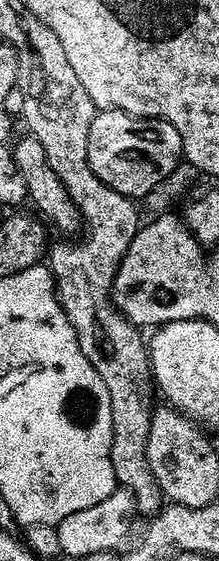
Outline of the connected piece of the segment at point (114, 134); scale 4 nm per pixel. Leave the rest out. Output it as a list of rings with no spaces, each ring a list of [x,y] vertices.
[[[103,109],[93,116],[91,135],[87,135],[87,163],[91,163],[91,171],[95,171],[95,175],[99,175],[103,183],[107,183],[107,187],[119,191],[119,195],[130,199],[144,199],[153,187],[171,174],[182,157],[179,131],[175,131],[171,123],[160,119],[133,117],[122,109]]]

